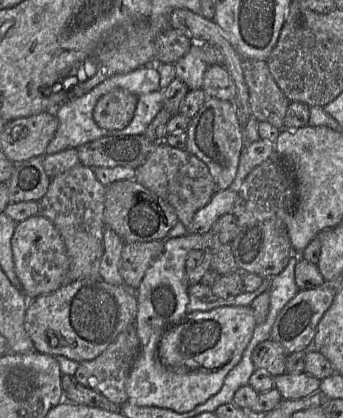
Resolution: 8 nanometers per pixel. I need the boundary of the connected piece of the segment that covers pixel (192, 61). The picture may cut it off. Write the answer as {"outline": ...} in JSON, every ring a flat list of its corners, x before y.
{"outline":[[192,42,188,53,174,65,176,77,183,81,189,90,203,87,203,76,208,68,199,42]]}

